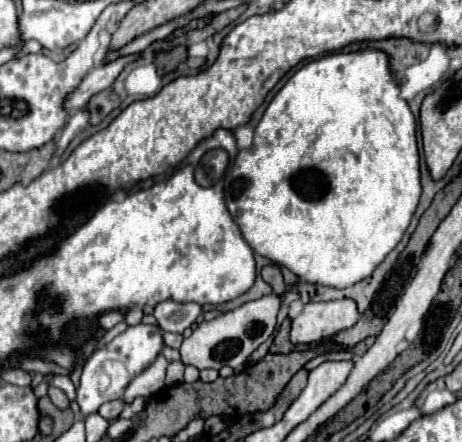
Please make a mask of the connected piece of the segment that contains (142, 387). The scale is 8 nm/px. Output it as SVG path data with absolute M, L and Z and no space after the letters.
M159 355L155 359L155 363L141 375L137 375L129 387L125 389L125 395L123 395L123 401L129 405L133 403L133 399L137 397L143 397L143 399L149 399L151 395L155 395L157 391L161 391L165 387L165 371L167 371L167 359L163 355Z

